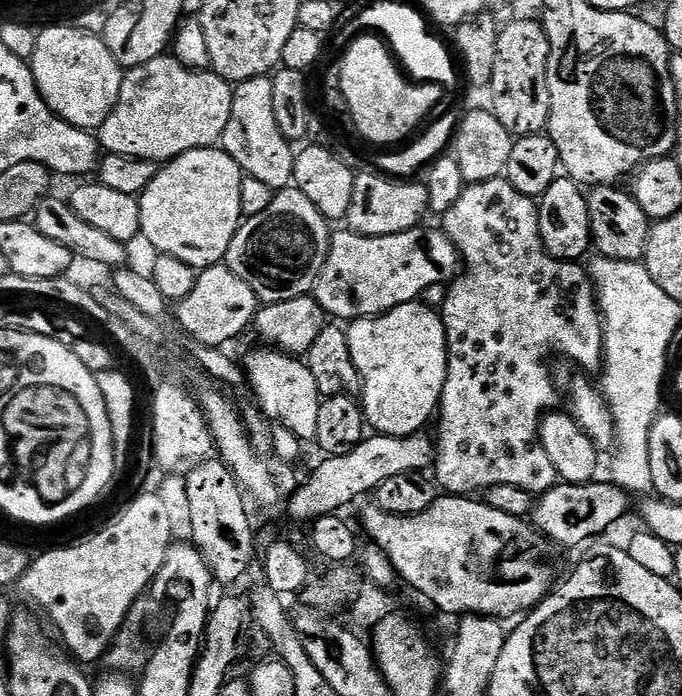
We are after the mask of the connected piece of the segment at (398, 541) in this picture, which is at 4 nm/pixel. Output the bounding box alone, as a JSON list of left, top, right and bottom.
[361,494,552,618]

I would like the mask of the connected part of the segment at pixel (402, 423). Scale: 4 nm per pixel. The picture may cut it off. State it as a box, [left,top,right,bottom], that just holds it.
[346,302,448,436]

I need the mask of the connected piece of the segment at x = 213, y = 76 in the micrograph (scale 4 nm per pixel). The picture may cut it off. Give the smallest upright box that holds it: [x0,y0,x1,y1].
[98,54,233,162]

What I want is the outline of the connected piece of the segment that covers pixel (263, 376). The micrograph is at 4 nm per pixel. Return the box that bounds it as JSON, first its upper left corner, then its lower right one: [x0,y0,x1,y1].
[242,346,322,442]

